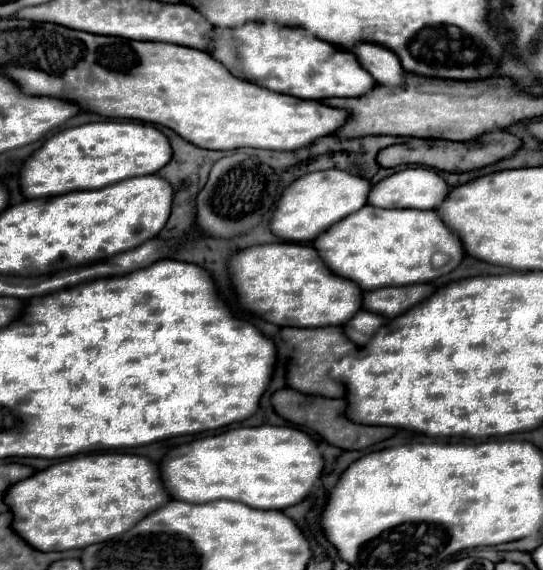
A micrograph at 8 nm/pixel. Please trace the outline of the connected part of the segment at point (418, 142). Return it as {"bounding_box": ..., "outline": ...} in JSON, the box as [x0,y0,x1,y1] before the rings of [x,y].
{"bounding_box":[377,131,521,171],"outline":[[[487,131],[477,139],[457,143],[457,141],[443,141],[443,139],[411,139],[409,143],[399,143],[391,145],[387,149],[381,149],[377,153],[377,163],[381,167],[397,167],[397,165],[427,165],[439,171],[471,171],[471,169],[481,169],[485,165],[491,165],[499,159],[511,157],[517,149],[521,147],[521,141],[505,131]]]}

